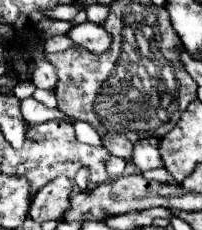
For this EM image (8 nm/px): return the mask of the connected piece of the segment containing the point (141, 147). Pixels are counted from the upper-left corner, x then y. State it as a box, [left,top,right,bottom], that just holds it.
[133,138,163,172]

